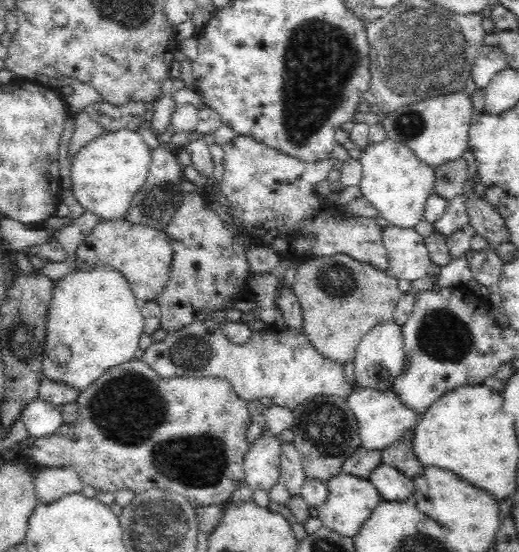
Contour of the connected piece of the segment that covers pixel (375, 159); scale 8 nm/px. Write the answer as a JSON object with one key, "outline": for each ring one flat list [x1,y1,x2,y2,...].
{"outline":[[392,138,368,144,362,150,359,162,361,196,378,211,379,217,385,219,388,226,415,229,423,219,427,197,434,191,434,169,420,161,402,142,394,142]]}

